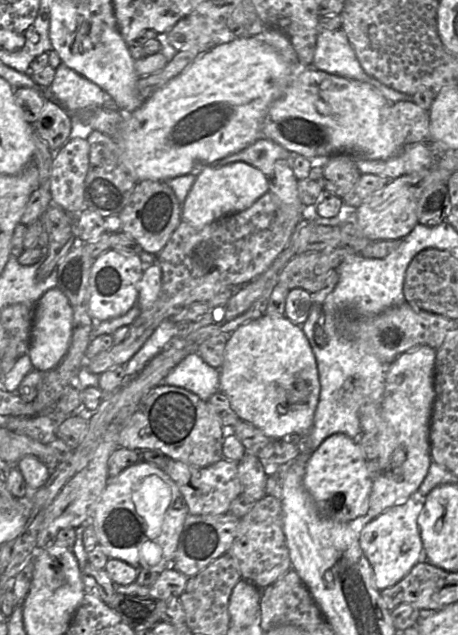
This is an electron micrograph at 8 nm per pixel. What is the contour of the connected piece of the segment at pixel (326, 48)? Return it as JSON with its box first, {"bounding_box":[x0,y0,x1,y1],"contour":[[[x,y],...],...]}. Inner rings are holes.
{"bounding_box":[312,29,412,103],"contour":[[[342,29],[318,33],[312,68],[369,83],[391,103],[412,101],[411,96],[386,86],[364,71]]]}

